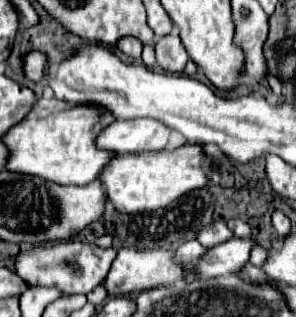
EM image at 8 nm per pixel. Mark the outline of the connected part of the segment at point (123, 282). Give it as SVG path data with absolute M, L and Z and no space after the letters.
M119 248L115 262L111 264L111 270L101 282L101 286L109 292L109 296L135 296L141 290L155 288L155 286L169 286L177 278L183 276L183 268L171 260L169 250L131 250L131 248Z

